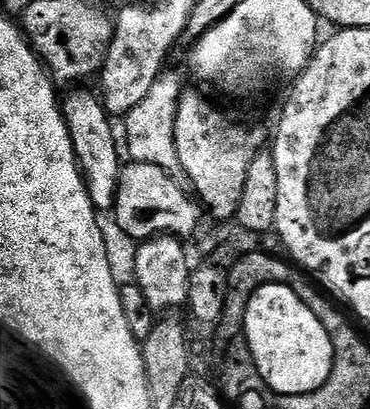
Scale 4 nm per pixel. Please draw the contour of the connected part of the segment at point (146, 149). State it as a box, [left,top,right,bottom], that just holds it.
[124,71,190,187]

